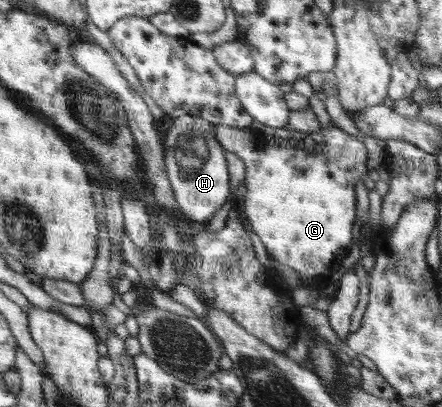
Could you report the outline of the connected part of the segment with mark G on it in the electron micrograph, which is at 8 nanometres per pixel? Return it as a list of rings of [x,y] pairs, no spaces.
[[[333,121],[326,125],[325,128],[321,128],[321,133],[323,133],[323,139],[325,144],[323,146],[316,145],[313,153],[310,154],[300,146],[297,149],[289,149],[289,147],[259,147],[257,145],[257,137],[253,133],[250,127],[247,128],[231,128],[228,125],[219,125],[216,124],[216,141],[226,149],[226,151],[231,151],[239,156],[245,164],[245,179],[244,183],[247,191],[245,192],[245,213],[248,220],[250,220],[251,227],[255,232],[255,235],[259,235],[259,239],[265,245],[267,253],[271,260],[277,260],[283,265],[288,265],[295,269],[297,274],[299,274],[300,280],[303,282],[305,280],[317,277],[319,275],[328,276],[337,274],[338,269],[341,265],[341,260],[346,257],[350,250],[350,233],[352,231],[353,223],[355,221],[355,211],[356,211],[356,202],[355,202],[355,185],[356,182],[365,178],[366,175],[369,175],[369,169],[367,168],[367,149],[361,141],[355,139],[354,136],[347,135],[344,133],[338,125],[335,125]]]

